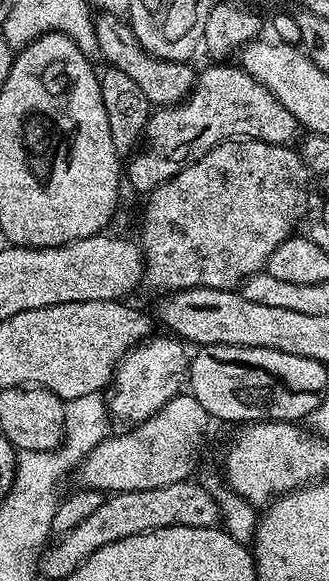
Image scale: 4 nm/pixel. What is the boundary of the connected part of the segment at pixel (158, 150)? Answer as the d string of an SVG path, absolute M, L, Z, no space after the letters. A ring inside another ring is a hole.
M213 65L198 74L193 82L193 90L182 103L174 107L163 107L154 110L149 116L145 133L139 146L134 150L127 163L127 183L137 191L152 193L160 183L166 183L185 168L187 163L194 163L203 157L215 145L226 143L228 139L262 139L265 143L292 144L298 138L299 124L297 119L279 105L279 101L255 77L251 77L239 65Z

